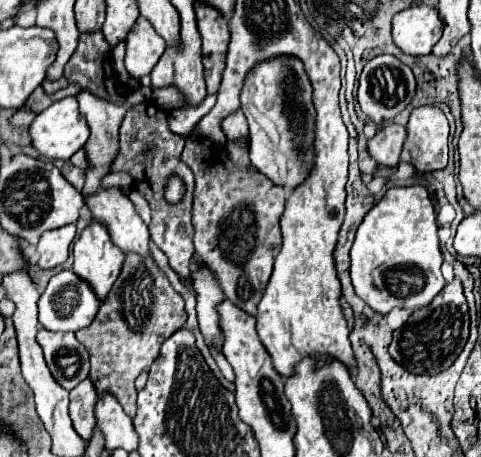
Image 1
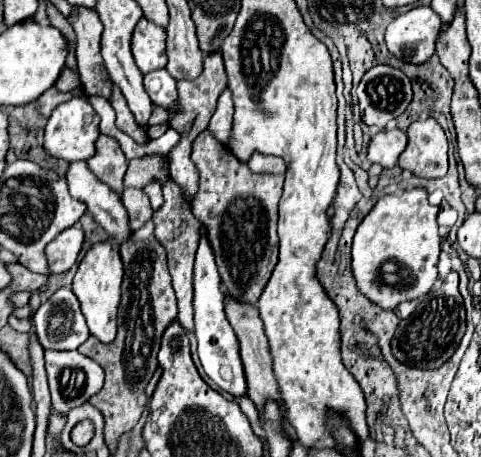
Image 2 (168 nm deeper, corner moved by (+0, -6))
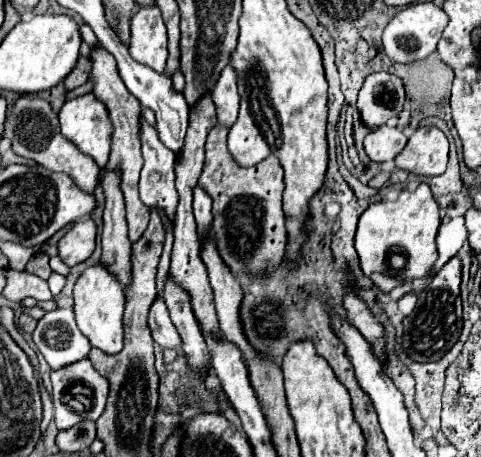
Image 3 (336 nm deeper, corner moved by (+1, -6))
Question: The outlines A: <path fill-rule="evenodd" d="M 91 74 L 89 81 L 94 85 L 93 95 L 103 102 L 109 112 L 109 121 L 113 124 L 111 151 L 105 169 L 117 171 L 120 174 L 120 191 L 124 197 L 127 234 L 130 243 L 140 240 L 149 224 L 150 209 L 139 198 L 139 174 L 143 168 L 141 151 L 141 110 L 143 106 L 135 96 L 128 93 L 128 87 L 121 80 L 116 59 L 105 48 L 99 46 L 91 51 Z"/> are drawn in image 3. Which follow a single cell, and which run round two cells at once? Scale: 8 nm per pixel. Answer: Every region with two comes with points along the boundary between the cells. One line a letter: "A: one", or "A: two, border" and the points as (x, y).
A: one

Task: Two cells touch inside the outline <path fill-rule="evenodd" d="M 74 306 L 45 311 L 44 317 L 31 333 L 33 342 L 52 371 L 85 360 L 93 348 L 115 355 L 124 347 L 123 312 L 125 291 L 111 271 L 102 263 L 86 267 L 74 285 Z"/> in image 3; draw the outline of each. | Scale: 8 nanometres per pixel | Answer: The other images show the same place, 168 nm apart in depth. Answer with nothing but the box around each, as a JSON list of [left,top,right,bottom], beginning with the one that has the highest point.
[[73,263,125,355],[31,307,93,371]]

